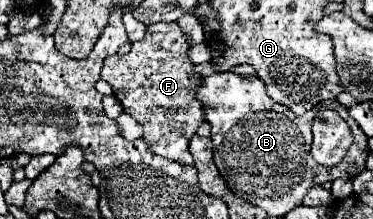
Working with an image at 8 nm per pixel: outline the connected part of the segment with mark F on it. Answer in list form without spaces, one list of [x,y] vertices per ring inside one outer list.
[[[154,23],[146,29],[144,39],[132,43],[128,55],[110,55],[102,63],[102,79],[112,85],[124,113],[132,115],[144,127],[148,147],[156,155],[180,165],[194,163],[188,141],[204,121],[202,103],[194,97],[200,77],[192,73],[192,63],[186,59],[188,49],[188,39],[178,23]]]

